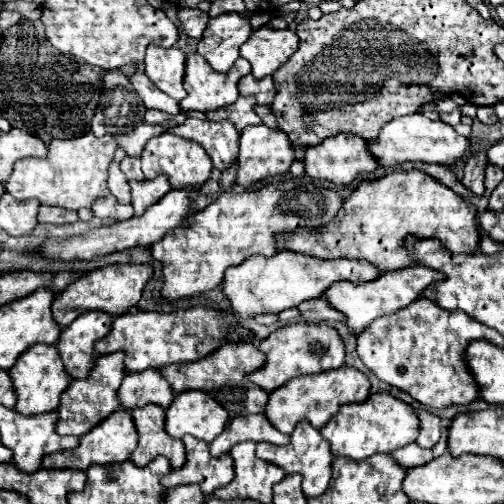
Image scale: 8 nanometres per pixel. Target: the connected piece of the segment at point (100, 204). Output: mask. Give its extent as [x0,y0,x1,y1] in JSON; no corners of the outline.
[92,194,134,220]

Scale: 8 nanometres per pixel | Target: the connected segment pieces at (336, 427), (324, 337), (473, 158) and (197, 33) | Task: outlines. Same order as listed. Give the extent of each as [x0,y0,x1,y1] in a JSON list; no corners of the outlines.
[[320,392,420,460],[248,322,344,392],[462,150,488,194],[178,8,210,38]]

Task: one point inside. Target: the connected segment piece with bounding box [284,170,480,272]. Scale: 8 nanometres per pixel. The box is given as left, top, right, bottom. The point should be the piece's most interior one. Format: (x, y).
(377, 217)

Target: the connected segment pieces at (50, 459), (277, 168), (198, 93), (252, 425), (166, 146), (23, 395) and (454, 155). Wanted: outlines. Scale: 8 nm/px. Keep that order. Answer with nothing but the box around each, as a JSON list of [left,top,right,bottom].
[[42,408,138,470],[236,124,294,188],[180,52,250,112],[210,414,290,456],[140,132,212,188],[10,344,72,414],[368,112,470,168]]

